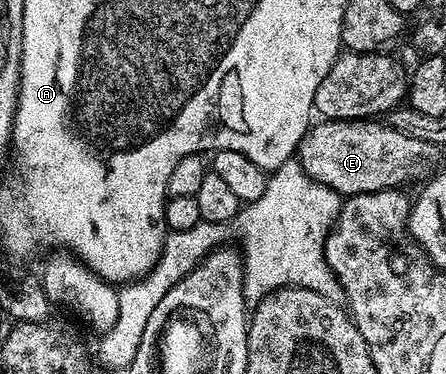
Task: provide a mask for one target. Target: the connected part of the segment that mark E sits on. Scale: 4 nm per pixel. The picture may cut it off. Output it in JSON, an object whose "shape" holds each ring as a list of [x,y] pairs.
{"shape":[[[324,119],[317,123],[310,127],[300,144],[297,145],[296,159],[300,160],[306,176],[335,190],[343,198],[400,187],[401,183],[418,172],[425,152],[427,152],[427,146],[419,142],[418,139],[407,138],[401,131],[395,131],[388,124],[377,120]]]}

